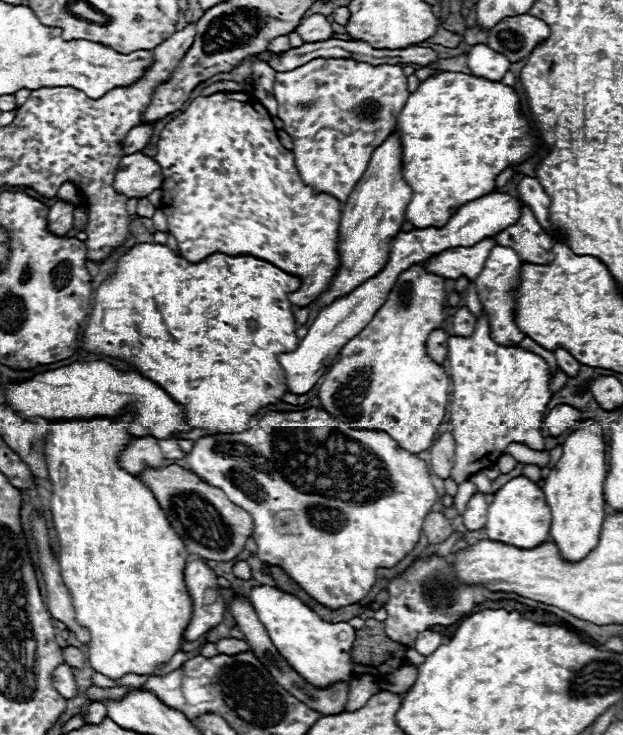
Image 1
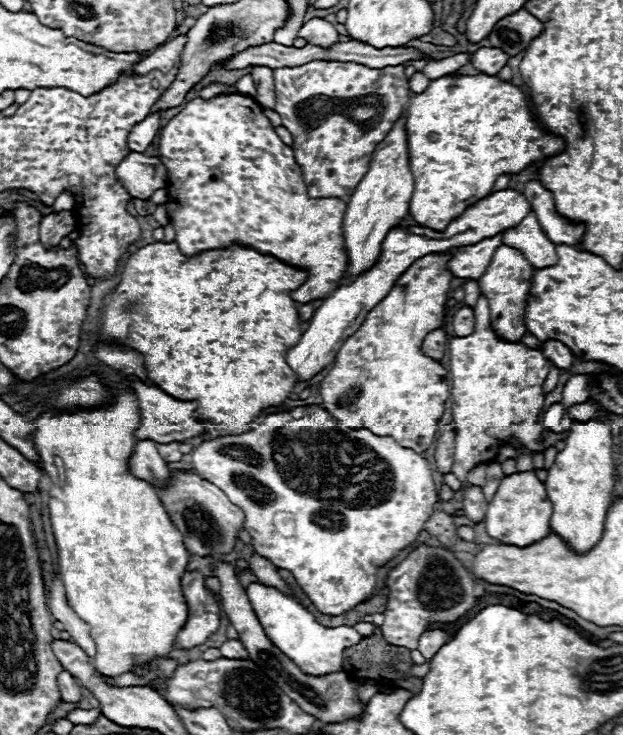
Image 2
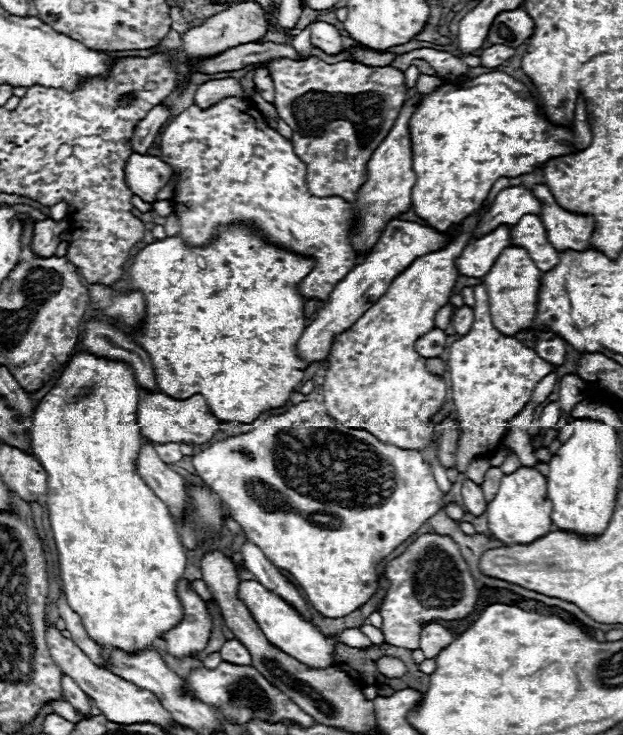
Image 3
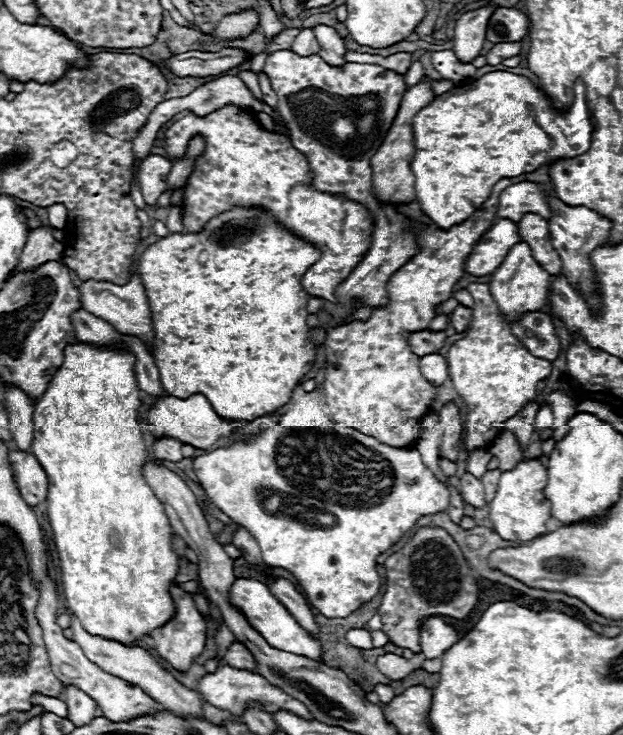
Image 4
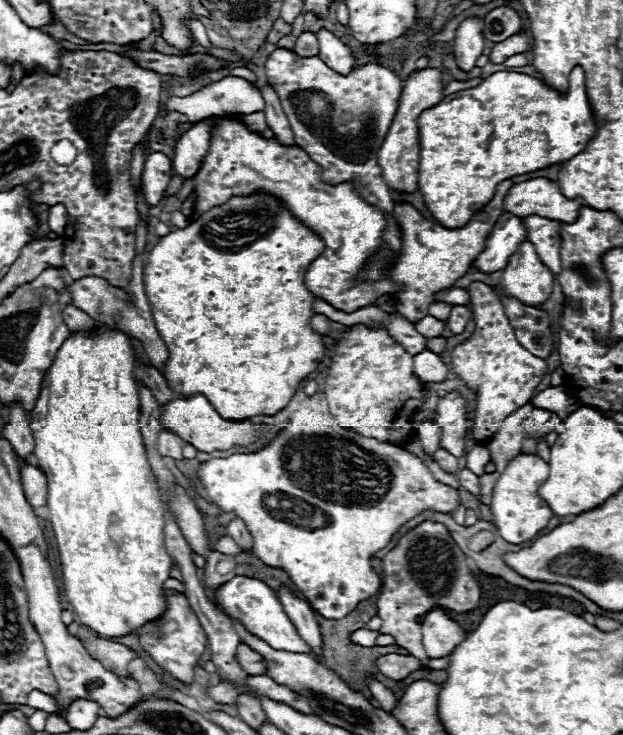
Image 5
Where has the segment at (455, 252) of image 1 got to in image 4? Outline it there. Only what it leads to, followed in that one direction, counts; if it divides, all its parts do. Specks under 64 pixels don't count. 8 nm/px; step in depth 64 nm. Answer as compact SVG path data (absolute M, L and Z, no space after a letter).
M498 220L472 248L466 258L466 272L472 276L488 276L492 274L504 256L510 252L514 244L518 244L516 224L512 220Z

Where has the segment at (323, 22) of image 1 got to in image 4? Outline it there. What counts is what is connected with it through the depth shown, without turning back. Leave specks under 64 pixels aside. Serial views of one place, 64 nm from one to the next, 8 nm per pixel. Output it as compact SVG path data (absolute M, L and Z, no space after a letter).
M318 24L312 30L314 30L316 42L320 44L320 52L318 54L326 62L330 62L330 66L344 64L346 60L342 56L346 52L346 46L344 46L344 40L340 38L340 34L332 26L326 26L326 24Z

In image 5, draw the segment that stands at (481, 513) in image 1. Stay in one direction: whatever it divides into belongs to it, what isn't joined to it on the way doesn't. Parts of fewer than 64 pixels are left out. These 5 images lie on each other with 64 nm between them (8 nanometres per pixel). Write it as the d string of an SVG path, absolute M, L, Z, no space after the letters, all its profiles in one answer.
M468 468L460 470L456 476L458 476L460 486L462 486L466 492L470 492L474 498L480 500L480 482L478 482L478 476L476 476L474 472L470 472Z

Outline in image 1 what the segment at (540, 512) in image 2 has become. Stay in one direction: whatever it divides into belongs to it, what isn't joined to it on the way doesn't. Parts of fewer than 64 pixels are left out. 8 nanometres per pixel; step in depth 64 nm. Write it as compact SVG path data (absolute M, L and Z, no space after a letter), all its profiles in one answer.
M524 476L506 482L496 492L492 504L488 504L486 534L490 540L504 542L516 548L536 548L548 540L548 532L550 532L550 508L546 506L544 492L538 488L538 484L530 482Z

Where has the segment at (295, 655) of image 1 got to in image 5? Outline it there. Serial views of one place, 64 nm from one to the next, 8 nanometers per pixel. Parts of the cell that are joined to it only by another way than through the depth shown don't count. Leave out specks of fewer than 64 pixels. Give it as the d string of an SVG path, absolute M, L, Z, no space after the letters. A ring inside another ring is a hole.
M234 576L230 582L220 586L216 594L216 604L228 616L240 620L246 626L246 630L250 630L254 636L258 636L272 648L286 650L286 652L298 652L298 654L312 654L312 648L300 638L292 620L286 616L280 600L272 592L272 588L268 588L264 582L256 578L246 578L246 576ZM360 628L360 630L356 630L354 634L350 634L350 640L352 640L352 642L358 642L360 646L370 648L370 646L374 646L376 636L378 636L378 632L374 632L374 630L366 630L366 628Z

